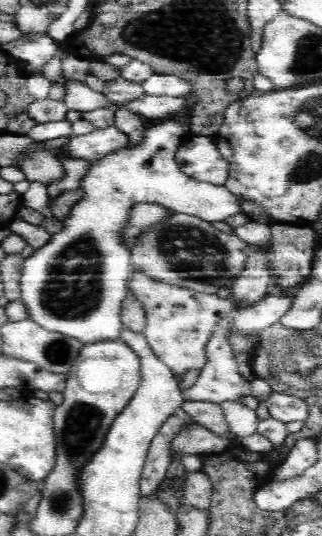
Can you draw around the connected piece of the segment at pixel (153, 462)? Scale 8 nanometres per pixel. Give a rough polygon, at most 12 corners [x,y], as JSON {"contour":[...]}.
{"contour":[[179,407],[153,437],[140,493],[155,495],[171,464],[173,439],[191,415]]}

